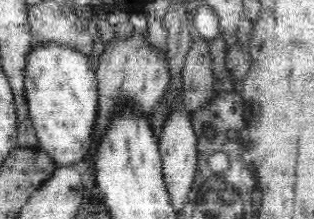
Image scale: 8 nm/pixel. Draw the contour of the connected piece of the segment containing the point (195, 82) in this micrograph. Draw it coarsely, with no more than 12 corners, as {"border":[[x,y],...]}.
{"border":[[207,40],[184,58],[182,106],[195,112],[215,94]]}

